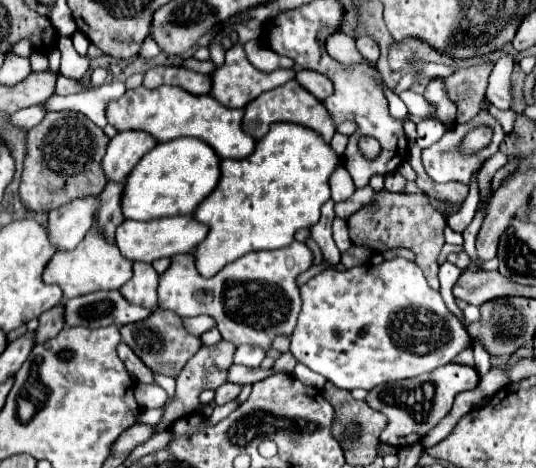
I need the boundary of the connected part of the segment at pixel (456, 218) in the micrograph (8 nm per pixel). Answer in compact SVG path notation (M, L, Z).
M479 170L473 174L468 196L463 202L459 212L447 218L448 226L456 232L462 233L474 218L479 203L478 174Z

